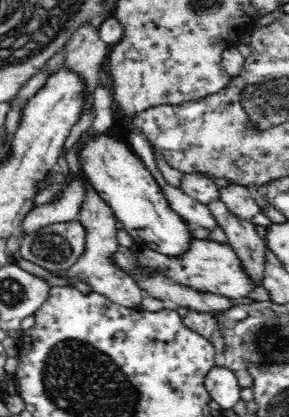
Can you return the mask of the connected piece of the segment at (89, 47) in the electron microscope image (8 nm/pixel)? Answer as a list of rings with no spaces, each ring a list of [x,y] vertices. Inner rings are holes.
[[[86,24],[80,31],[75,32],[71,41],[63,47],[67,53],[65,67],[81,74],[88,88],[88,103],[83,111],[93,106],[93,89],[97,87],[99,69],[103,61],[107,60],[109,48],[91,24]]]

